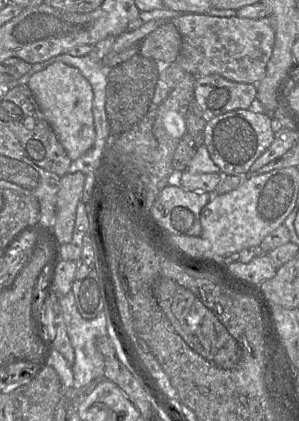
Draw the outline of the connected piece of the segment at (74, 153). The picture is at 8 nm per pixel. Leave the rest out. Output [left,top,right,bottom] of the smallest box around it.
[28,62,96,161]

